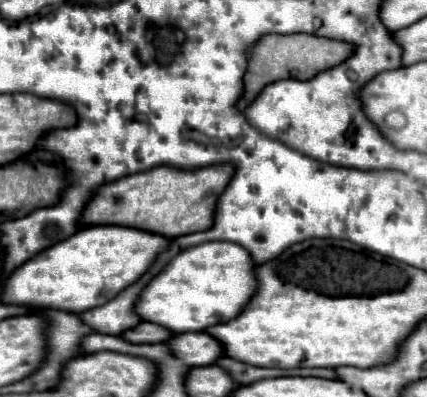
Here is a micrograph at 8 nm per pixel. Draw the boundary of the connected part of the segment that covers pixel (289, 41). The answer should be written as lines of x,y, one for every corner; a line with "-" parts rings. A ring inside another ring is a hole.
269,34
269,36
263,36
249,56
249,68
245,74
245,94
239,100
237,108
245,110
267,84
273,84
277,80
287,80
287,78
311,80
319,72
343,64
353,54
353,50
355,50
355,46
349,42
321,38
315,34
289,34
289,36
-
267,54
269,54
269,60
267,60

